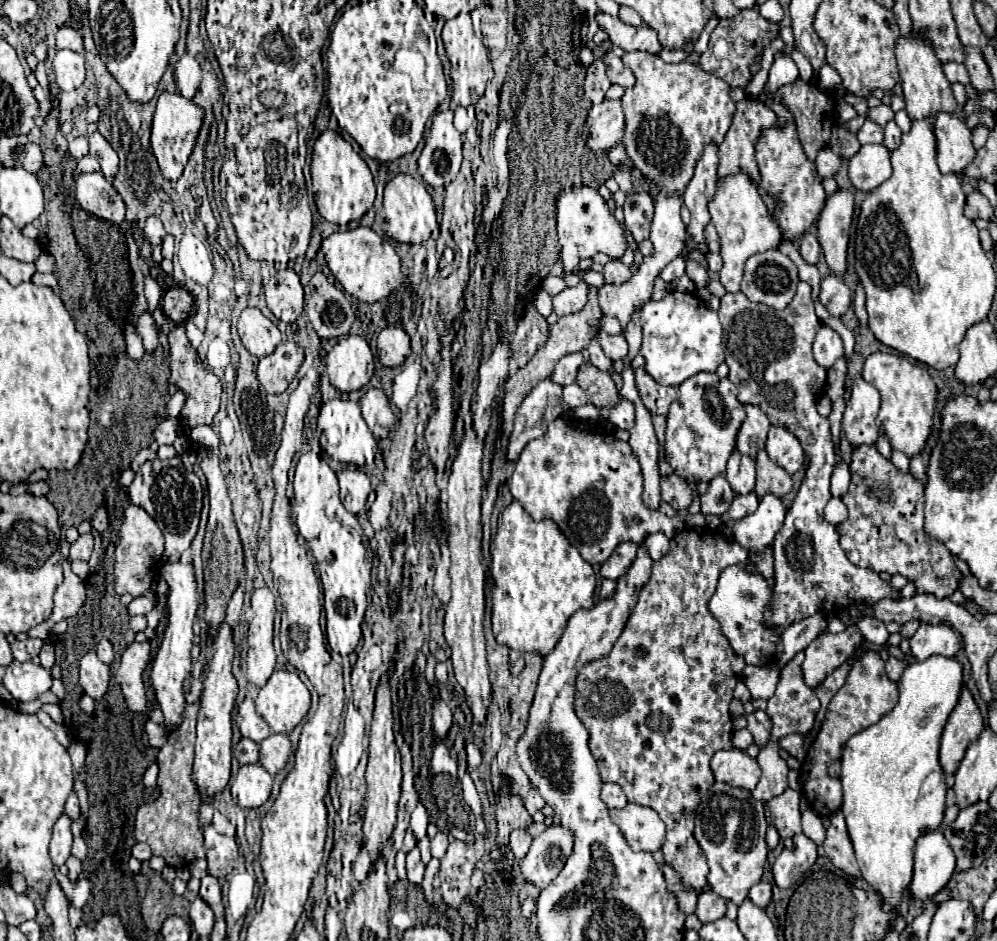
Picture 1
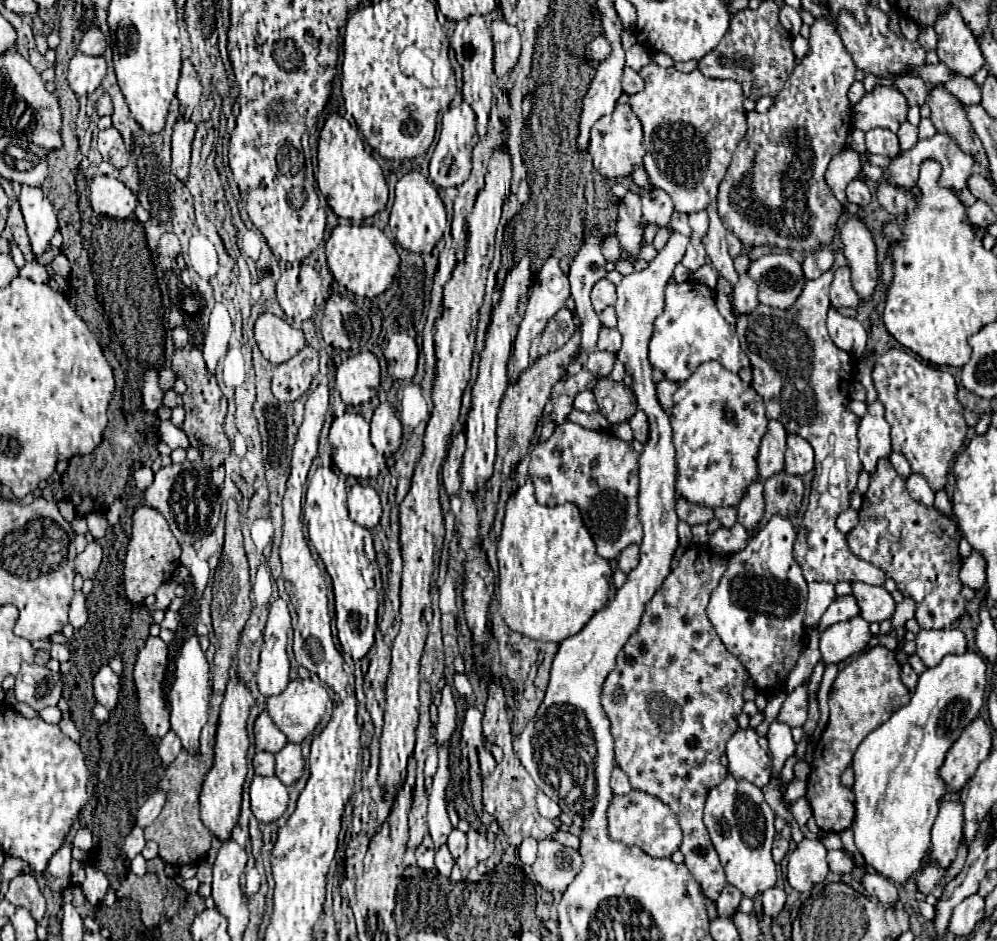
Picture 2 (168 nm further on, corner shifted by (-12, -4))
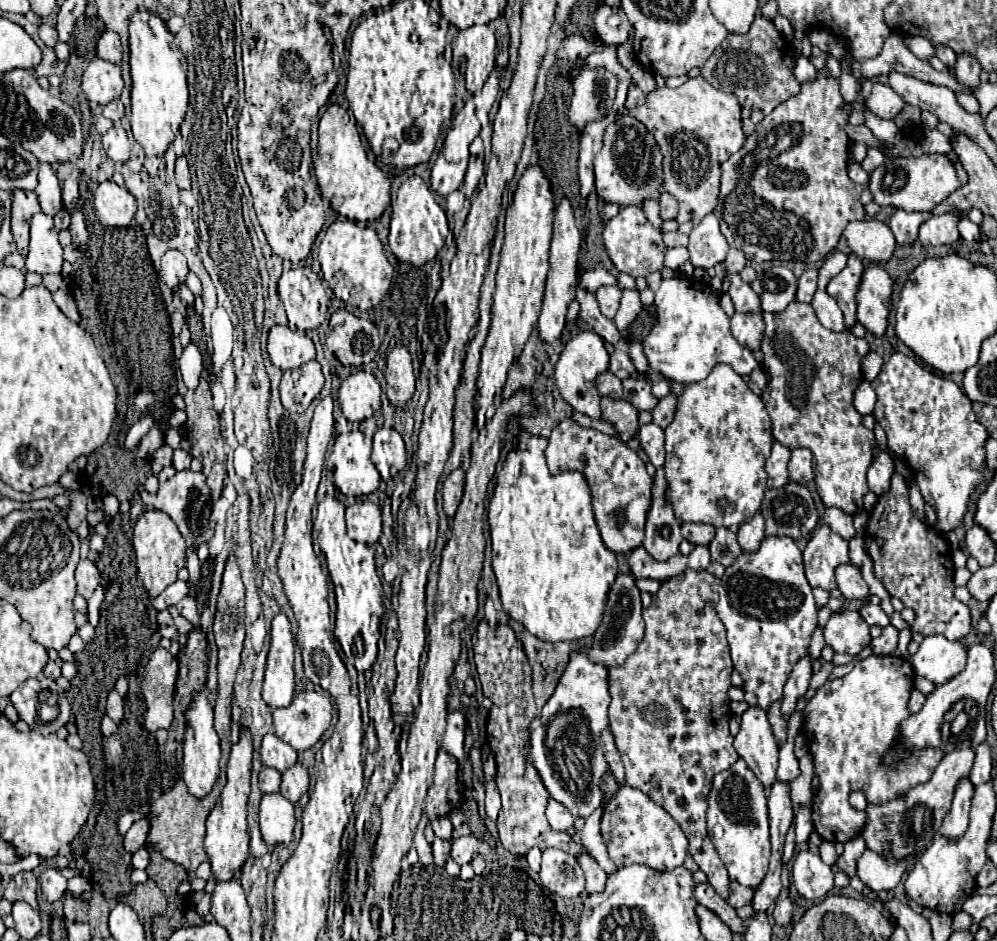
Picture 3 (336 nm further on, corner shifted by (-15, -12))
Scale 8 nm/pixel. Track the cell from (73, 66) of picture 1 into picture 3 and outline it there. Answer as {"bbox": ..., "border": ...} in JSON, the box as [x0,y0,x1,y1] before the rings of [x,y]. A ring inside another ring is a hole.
{"bbox":[83,58,123,106],"border":[[[93,58],[83,74],[83,92],[87,96],[89,102],[97,102],[101,106],[117,100],[123,92],[123,78],[121,78],[121,66],[101,60],[101,58]]]}

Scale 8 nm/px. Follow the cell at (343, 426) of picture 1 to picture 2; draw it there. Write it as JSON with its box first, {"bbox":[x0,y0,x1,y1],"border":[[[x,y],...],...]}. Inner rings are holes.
{"bbox":[330,412,383,480],"border":[[[346,412],[342,416],[336,416],[332,422],[332,428],[330,428],[330,444],[332,444],[332,460],[342,474],[354,476],[360,480],[378,476],[378,470],[380,470],[378,456],[383,455],[376,452],[374,444],[370,442],[370,424],[364,420],[362,414]]]}

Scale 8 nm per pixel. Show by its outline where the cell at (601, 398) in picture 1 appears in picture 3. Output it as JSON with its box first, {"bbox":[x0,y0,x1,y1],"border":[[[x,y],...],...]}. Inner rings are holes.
{"bbox":[601,396,639,442],"border":[[[603,396],[601,410],[603,410],[603,420],[609,422],[617,430],[617,434],[623,442],[627,442],[635,436],[635,432],[639,428],[639,422],[637,422],[639,412],[631,402]]]}

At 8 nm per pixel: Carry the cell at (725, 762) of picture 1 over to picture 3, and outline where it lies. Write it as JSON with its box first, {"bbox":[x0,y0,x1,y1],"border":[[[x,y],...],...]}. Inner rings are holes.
{"bbox":[735,706,779,788],"border":[[[749,706],[741,714],[741,730],[735,736],[735,750],[765,788],[775,782],[779,748],[771,736],[771,724],[763,708]]]}

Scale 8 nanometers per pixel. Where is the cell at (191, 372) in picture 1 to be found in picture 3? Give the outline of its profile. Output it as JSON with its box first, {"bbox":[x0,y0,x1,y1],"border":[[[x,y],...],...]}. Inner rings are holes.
{"bbox":[181,378,225,502],"border":[[[201,378],[199,386],[195,390],[187,390],[185,398],[185,412],[187,412],[187,424],[185,424],[185,436],[181,442],[181,448],[187,450],[193,458],[201,460],[203,474],[207,478],[207,486],[211,488],[211,500],[215,502],[221,496],[223,490],[223,476],[225,476],[225,440],[221,436],[219,428],[219,416],[213,410],[213,396],[209,392],[209,382]]]}

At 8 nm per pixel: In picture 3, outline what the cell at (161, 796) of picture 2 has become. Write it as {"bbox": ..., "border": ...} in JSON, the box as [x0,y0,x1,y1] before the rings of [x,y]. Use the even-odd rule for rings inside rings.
{"bbox":[123,818,149,854],"border":[[[143,818],[143,820],[135,822],[135,824],[129,828],[129,832],[125,834],[125,840],[123,840],[125,850],[131,852],[131,854],[137,852],[141,846],[145,846],[147,834],[149,834],[149,824],[147,824],[147,820]]]}

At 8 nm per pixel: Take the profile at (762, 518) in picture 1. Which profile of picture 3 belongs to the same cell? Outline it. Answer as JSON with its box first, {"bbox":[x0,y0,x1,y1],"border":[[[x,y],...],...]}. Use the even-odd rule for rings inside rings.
{"bbox":[717,536,817,710],"border":[[[767,536],[759,552],[741,554],[721,578],[717,612],[727,628],[733,668],[743,678],[745,702],[749,706],[761,706],[763,710],[767,710],[767,704],[771,704],[771,700],[779,700],[779,696],[783,696],[787,676],[791,674],[795,660],[799,660],[799,656],[807,652],[811,634],[817,626],[817,604],[811,594],[811,586],[805,578],[803,558],[797,544],[789,536]]]}

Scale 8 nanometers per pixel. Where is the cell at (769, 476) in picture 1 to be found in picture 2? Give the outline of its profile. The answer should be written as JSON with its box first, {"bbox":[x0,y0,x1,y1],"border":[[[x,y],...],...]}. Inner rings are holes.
{"bbox":[758,472,804,528],"border":[[[778,472],[770,476],[764,482],[764,500],[766,500],[766,512],[762,516],[762,522],[758,528],[762,528],[774,514],[780,516],[792,516],[804,496],[804,484],[800,476],[792,476],[788,472]]]}

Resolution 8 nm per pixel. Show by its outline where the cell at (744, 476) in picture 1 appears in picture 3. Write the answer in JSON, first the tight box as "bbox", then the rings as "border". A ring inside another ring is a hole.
{"bbox":[737,512,765,552],"border":[[[757,512],[747,524],[743,524],[737,532],[737,542],[743,552],[757,552],[765,538],[765,520],[761,512]]]}

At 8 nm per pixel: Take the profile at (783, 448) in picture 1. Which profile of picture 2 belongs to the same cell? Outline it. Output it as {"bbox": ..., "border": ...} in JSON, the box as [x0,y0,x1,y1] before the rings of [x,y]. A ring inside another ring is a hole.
{"bbox":[784,434,814,476],"border":[[[796,434],[788,436],[784,470],[788,474],[794,474],[794,476],[804,476],[812,468],[814,468],[814,450],[812,450],[812,446],[804,438],[800,438]]]}

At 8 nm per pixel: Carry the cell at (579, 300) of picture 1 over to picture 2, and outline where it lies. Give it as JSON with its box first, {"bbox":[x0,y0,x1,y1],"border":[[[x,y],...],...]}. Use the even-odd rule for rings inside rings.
{"bbox":[592,280,616,314],"border":[[[598,280],[592,288],[592,306],[600,314],[606,306],[612,306],[616,302],[616,288],[608,280]]]}

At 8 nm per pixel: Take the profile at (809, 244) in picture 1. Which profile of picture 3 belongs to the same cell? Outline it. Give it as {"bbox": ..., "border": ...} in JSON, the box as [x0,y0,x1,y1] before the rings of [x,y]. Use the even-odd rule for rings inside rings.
{"bbox":[795,268,817,304],"border":[[[809,268],[809,270],[805,270],[797,284],[799,284],[799,288],[797,288],[797,296],[795,296],[795,300],[797,300],[797,302],[805,302],[805,304],[809,304],[809,302],[811,302],[811,296],[813,296],[815,290],[817,290],[817,268]]]}

